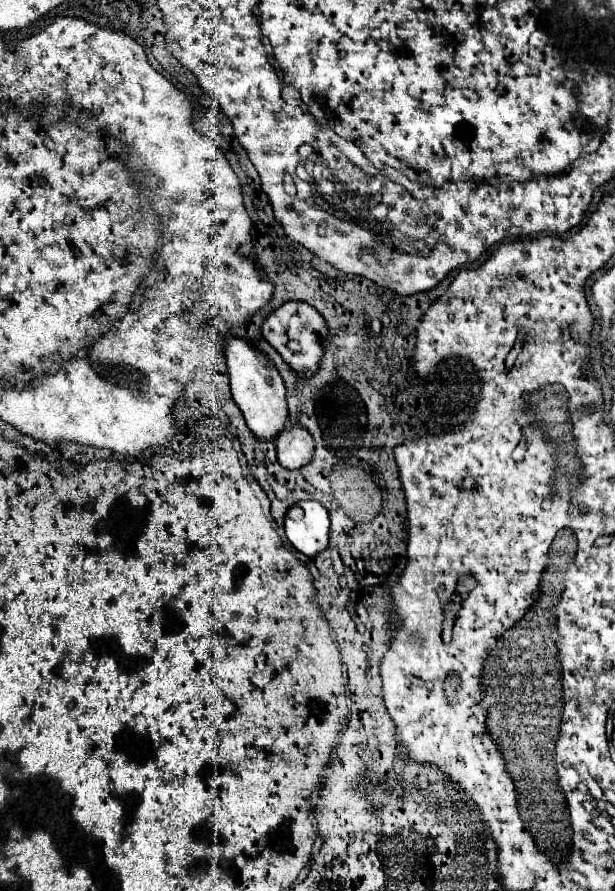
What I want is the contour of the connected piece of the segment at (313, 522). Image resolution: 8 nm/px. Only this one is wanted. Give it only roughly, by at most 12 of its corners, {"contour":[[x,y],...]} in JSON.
{"contour":[[316,501],[298,503],[302,521],[286,521],[296,551],[316,557],[328,547],[330,517]]}

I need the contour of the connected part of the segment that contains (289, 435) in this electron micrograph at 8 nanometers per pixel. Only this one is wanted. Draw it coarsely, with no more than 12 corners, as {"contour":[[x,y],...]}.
{"contour":[[292,427],[274,443],[280,465],[306,467],[316,447],[308,431]]}

